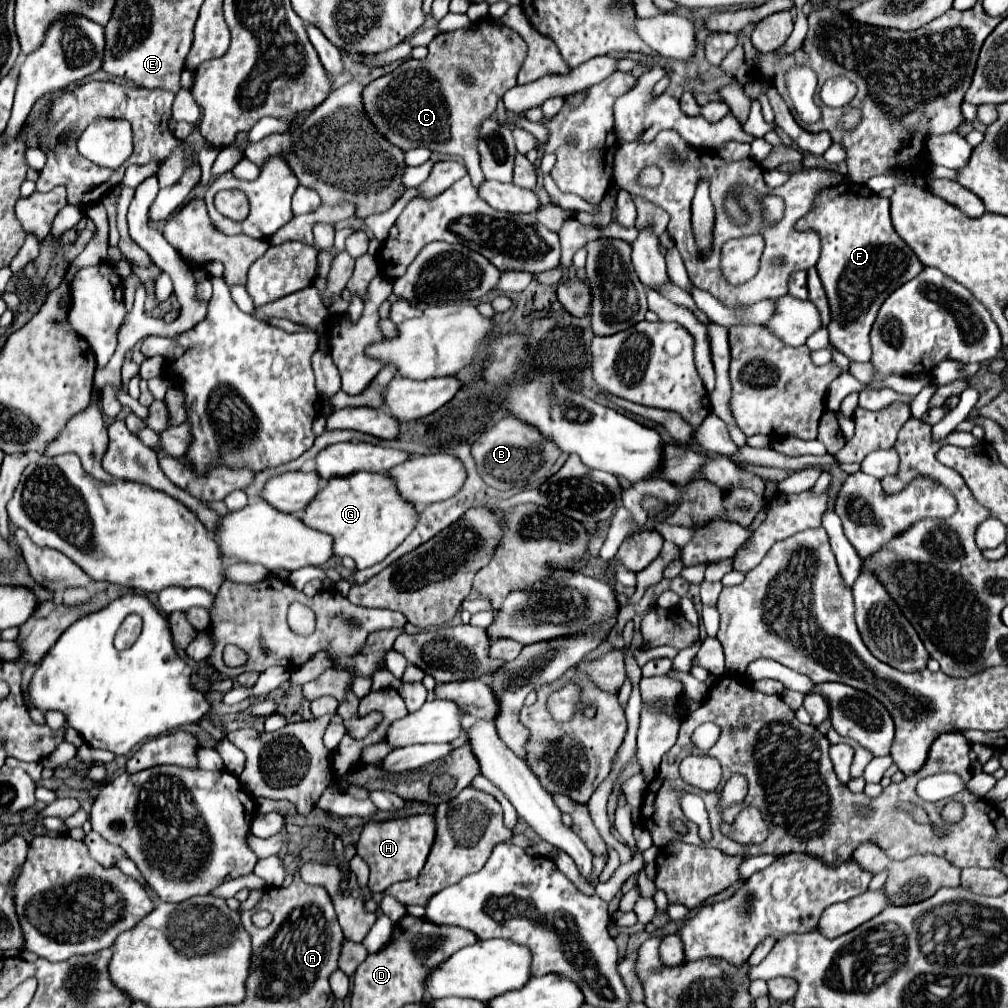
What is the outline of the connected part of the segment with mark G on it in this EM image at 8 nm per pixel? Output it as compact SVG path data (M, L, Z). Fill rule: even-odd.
M360 471L330 479L306 507L302 521L334 537L334 555L348 555L356 561L356 569L368 569L380 563L408 537L408 533L412 533L418 517L416 507L396 493L396 483L392 483L388 475Z

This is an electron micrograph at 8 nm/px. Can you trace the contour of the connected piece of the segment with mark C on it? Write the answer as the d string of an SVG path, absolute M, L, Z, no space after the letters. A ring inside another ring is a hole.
M486 17L470 29L436 35L428 45L430 53L426 59L408 59L392 73L368 83L362 95L368 117L390 143L404 151L426 147L434 153L460 155L474 185L486 181L476 149L480 125L496 111L502 95L516 85L518 69L526 57L524 39L516 31L492 23ZM460 71L472 75L472 85L462 81Z

